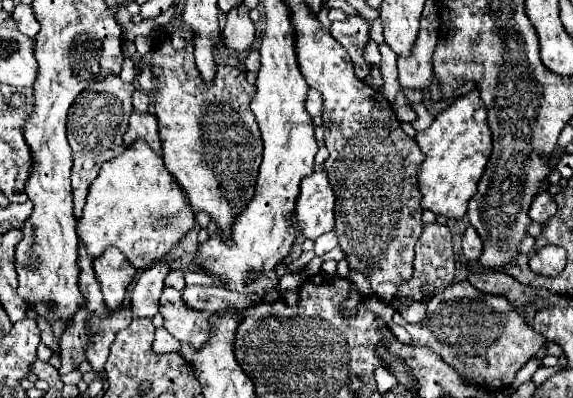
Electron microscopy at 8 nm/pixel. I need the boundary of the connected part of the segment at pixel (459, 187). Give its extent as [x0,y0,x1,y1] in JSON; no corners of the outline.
[416,90,492,218]

